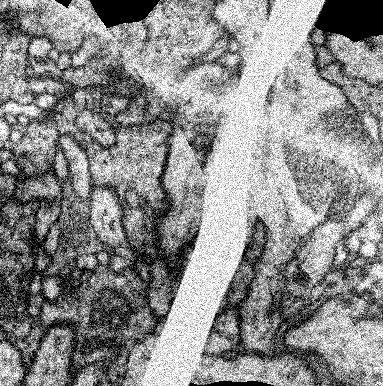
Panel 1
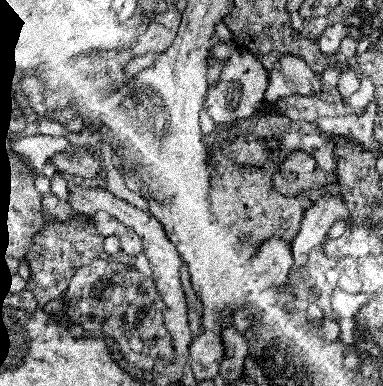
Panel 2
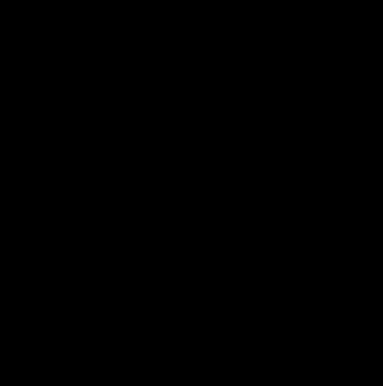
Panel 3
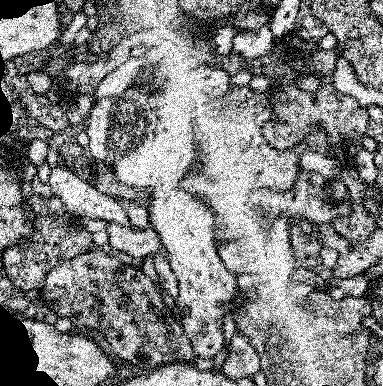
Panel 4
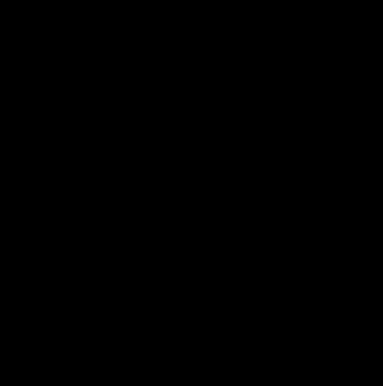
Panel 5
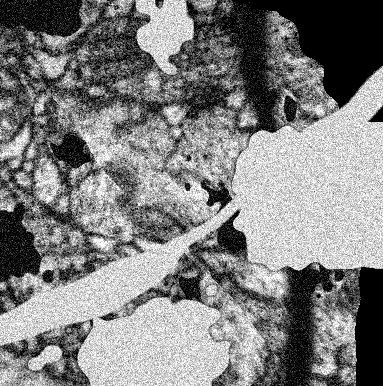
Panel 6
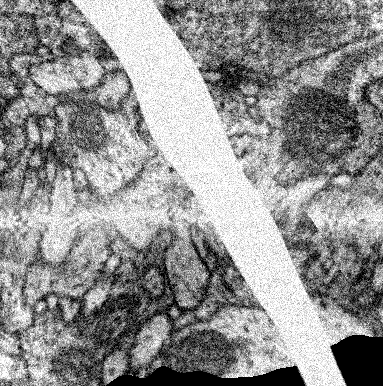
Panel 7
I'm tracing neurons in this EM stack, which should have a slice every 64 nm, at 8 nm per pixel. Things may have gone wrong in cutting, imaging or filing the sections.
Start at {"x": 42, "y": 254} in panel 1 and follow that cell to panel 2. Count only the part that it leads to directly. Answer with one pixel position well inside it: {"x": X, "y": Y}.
{"x": 347, "y": 305}

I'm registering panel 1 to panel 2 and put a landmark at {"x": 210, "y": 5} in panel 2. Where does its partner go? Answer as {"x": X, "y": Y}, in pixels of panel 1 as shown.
{"x": 241, "y": 13}

